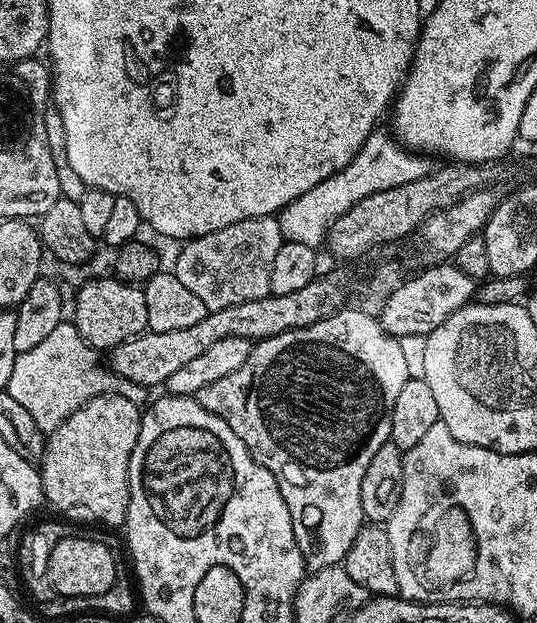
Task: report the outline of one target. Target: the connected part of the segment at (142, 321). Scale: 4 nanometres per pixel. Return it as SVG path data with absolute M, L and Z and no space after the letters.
M118 276L94 278L84 283L74 298L74 327L82 339L99 352L109 352L129 338L143 333L147 320L148 304L144 304L144 289Z

